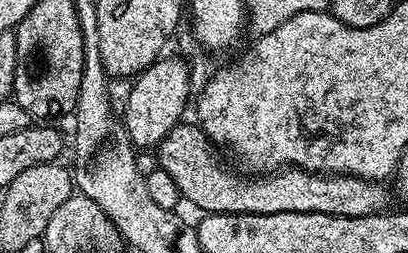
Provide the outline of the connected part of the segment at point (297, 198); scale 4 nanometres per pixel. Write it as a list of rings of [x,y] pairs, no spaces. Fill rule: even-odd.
[[[179,123],[162,139],[156,150],[160,168],[175,179],[182,198],[198,205],[202,214],[210,213],[322,213],[340,217],[366,217],[382,212],[389,201],[389,193],[380,181],[368,181],[362,177],[315,173],[308,169],[282,167],[264,175],[240,177],[219,162],[213,161],[214,150],[200,124]]]

